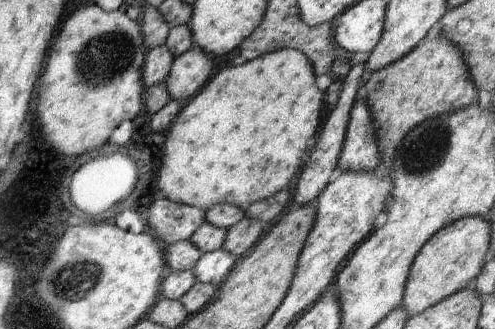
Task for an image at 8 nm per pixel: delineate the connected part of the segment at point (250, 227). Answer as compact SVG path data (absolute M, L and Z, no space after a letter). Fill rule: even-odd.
M244 216L235 226L227 229L227 236L221 250L234 254L237 258L249 252L261 238L261 233L268 227L258 221Z

